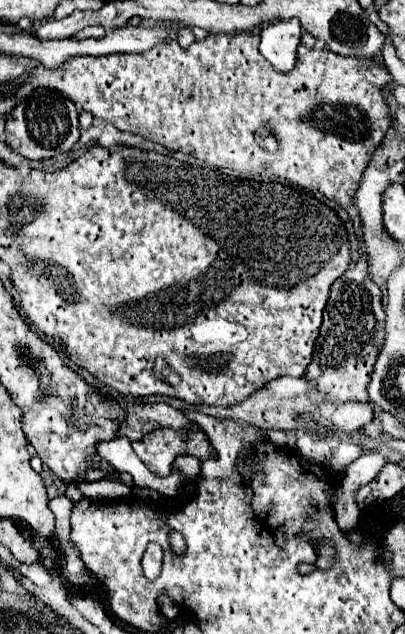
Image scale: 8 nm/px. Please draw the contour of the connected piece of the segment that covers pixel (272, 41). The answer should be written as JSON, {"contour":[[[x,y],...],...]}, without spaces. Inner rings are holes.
{"contour":[[[297,19],[275,21],[261,29],[259,51],[277,73],[291,73],[297,61],[299,43],[301,43],[301,25]]]}

